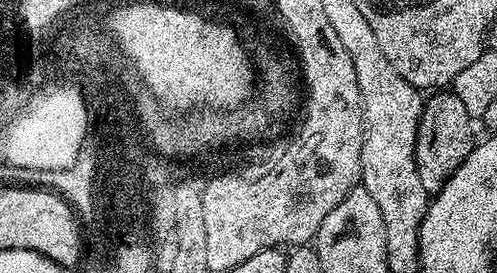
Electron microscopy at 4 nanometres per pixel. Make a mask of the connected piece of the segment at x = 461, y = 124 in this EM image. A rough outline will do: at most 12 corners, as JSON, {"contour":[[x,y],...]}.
{"contour":[[451,91],[425,100],[415,139],[422,187],[438,194],[474,148]]}

